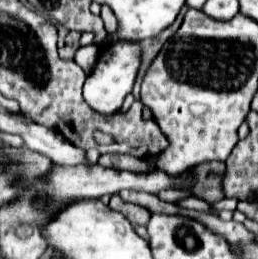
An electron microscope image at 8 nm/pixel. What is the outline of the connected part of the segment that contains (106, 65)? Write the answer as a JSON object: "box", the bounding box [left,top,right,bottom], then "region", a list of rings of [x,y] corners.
{"box":[83,41,143,115],"region":[[[113,41],[113,43],[101,45],[97,63],[83,85],[85,101],[103,115],[119,111],[127,93],[133,91],[133,85],[141,67],[141,59],[143,59],[143,49],[139,41]]]}

